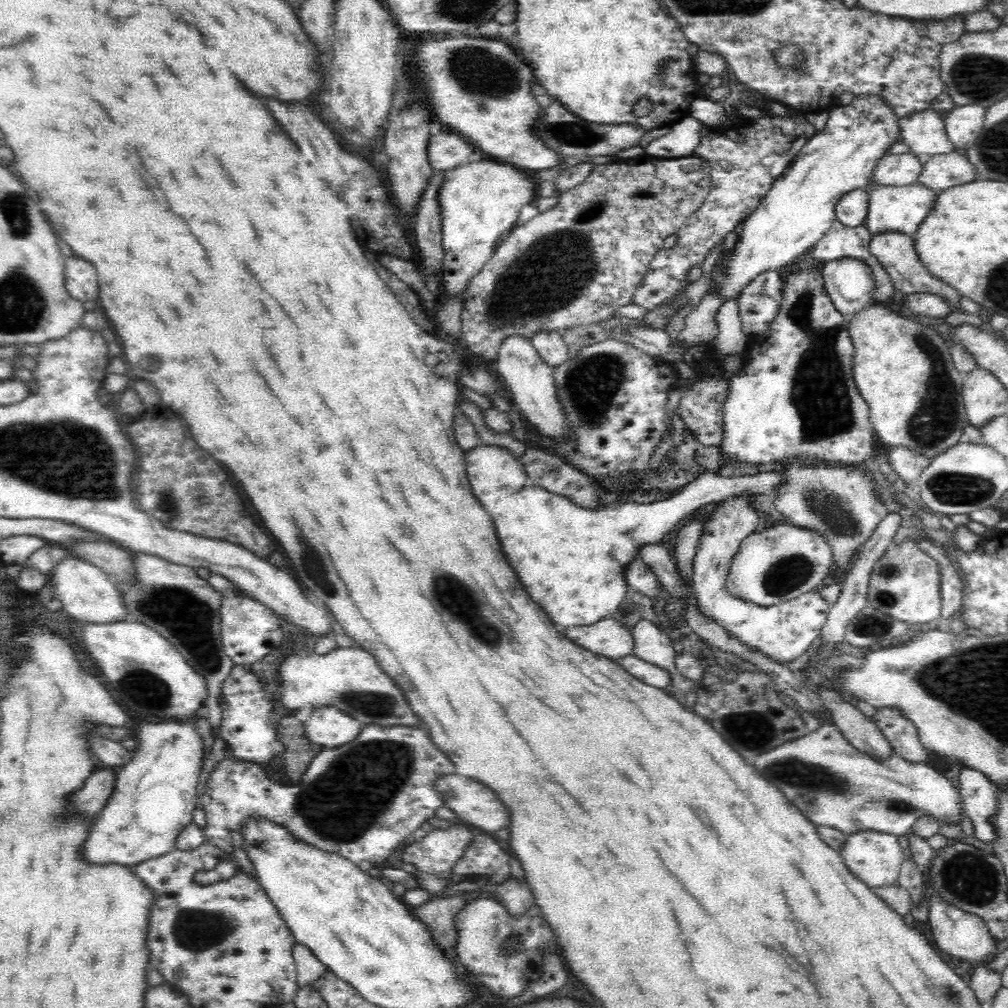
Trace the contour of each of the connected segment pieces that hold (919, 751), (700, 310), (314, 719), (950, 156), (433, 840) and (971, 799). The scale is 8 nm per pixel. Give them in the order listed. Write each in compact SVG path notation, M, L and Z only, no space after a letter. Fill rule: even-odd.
M879 707L871 718L888 739L894 753L898 753L910 762L926 763L925 760L928 758L930 751L921 743L915 724L906 715L902 714L900 707Z
M708 291L695 309L685 318L684 329L677 336L679 346L690 349L694 345L707 344L718 336L716 312L727 300L716 291Z
M333 706L312 708L310 714L310 718L304 722L306 736L310 742L323 748L344 746L352 742L362 730L355 718Z
M952 151L924 159L916 182L937 191L976 181L976 169L962 154Z
M455 824L445 830L433 827L420 842L411 840L406 844L402 861L414 865L418 871L449 879L472 838L472 830L462 825Z
M966 766L959 772L959 781L963 812L971 818L976 838L994 842L996 834L991 822L997 811L997 786L984 772Z

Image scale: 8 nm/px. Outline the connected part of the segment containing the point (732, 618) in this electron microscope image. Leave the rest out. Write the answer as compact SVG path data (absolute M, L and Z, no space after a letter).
M734 495L720 501L718 508L709 516L698 548L693 558L694 595L698 599L698 609L714 619L718 625L748 644L772 657L786 663L802 656L810 645L820 636L829 613L830 604L822 598L818 590L810 591L774 606L758 606L753 602L742 601L732 596L727 589L727 576L742 541L756 532L758 511L754 508L750 495Z

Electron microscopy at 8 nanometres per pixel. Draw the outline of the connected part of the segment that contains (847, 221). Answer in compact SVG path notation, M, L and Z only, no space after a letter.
M863 188L852 190L838 201L835 210L836 220L844 226L864 225L866 216L868 216L868 204L869 193Z

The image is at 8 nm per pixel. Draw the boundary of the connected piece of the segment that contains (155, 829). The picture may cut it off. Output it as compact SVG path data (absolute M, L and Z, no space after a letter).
M174 720L172 722L145 722L139 732L138 732L138 743L137 750L132 756L130 762L126 762L124 766L116 768L116 784L114 784L114 792L112 796L108 798L106 806L98 813L98 815L93 819L92 828L90 828L90 834L87 842L83 844L83 856L85 860L91 862L91 864L122 864L123 866L134 866L141 864L142 862L151 860L152 858L162 857L163 855L169 854L172 850L177 848L178 834L190 824L192 821L192 816L194 816L194 810L198 806L198 801L200 797L198 796L198 790L196 789L196 784L198 784L198 776L202 770L202 765L204 761L204 743L202 743L202 737L196 731L194 727L194 720Z

